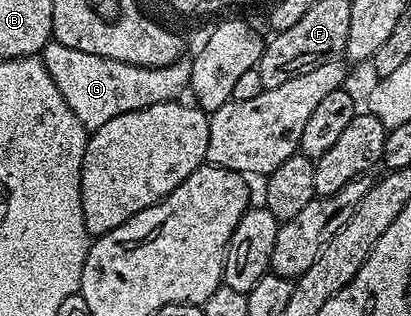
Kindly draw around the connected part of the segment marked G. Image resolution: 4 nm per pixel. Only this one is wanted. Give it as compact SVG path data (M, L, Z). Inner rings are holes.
M53 38L45 46L42 59L50 78L54 78L54 86L58 86L58 94L66 98L66 106L74 110L74 118L89 130L106 126L106 122L118 118L118 114L130 114L167 100L180 100L192 82L192 61L188 58L175 60L165 68L147 68L118 62L114 58L102 58L98 54L86 54L86 50L62 46L62 42Z

